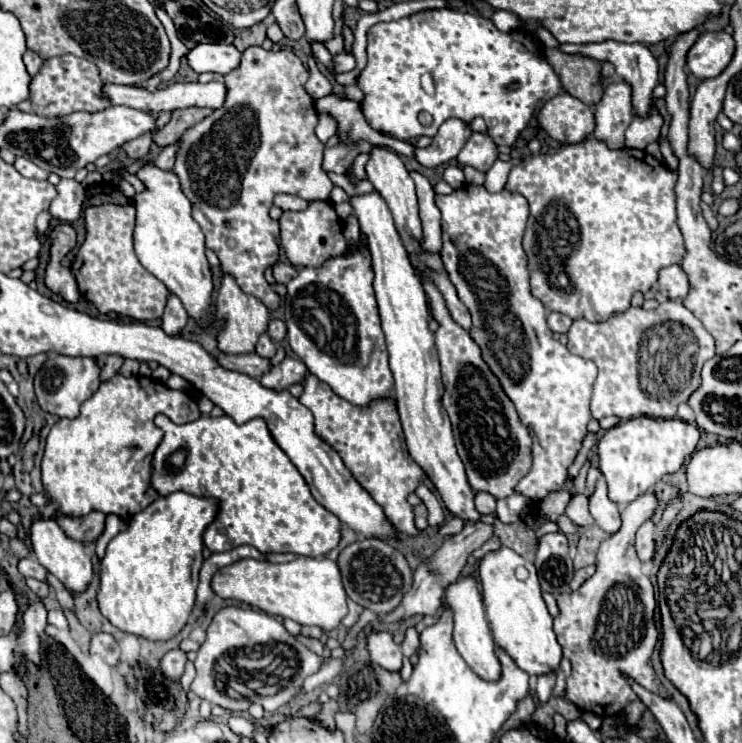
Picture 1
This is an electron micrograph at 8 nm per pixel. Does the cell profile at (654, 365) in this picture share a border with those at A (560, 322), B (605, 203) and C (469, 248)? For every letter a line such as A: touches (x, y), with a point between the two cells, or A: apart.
A: touches (569, 328)
B: touches (602, 321)
C: touches (596, 373)

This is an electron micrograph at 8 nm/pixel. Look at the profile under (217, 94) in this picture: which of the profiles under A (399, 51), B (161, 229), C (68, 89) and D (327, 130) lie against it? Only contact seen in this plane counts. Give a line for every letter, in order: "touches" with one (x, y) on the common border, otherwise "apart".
A: apart
B: apart
C: touches (106, 94)
D: apart

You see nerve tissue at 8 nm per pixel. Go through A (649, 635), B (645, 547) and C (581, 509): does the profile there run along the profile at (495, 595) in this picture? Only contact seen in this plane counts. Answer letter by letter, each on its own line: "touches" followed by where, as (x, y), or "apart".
A: touches (556, 637)
B: apart
C: apart

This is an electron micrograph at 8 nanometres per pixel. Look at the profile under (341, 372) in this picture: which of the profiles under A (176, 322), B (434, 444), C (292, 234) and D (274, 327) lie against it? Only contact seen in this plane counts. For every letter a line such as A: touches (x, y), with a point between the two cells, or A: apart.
A: apart
B: touches (380, 319)
C: touches (320, 265)
D: touches (286, 331)

